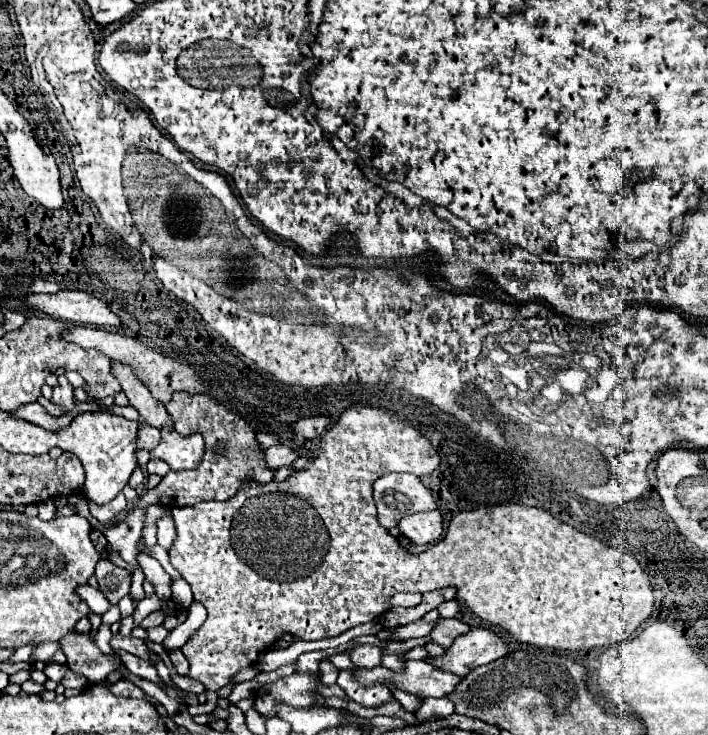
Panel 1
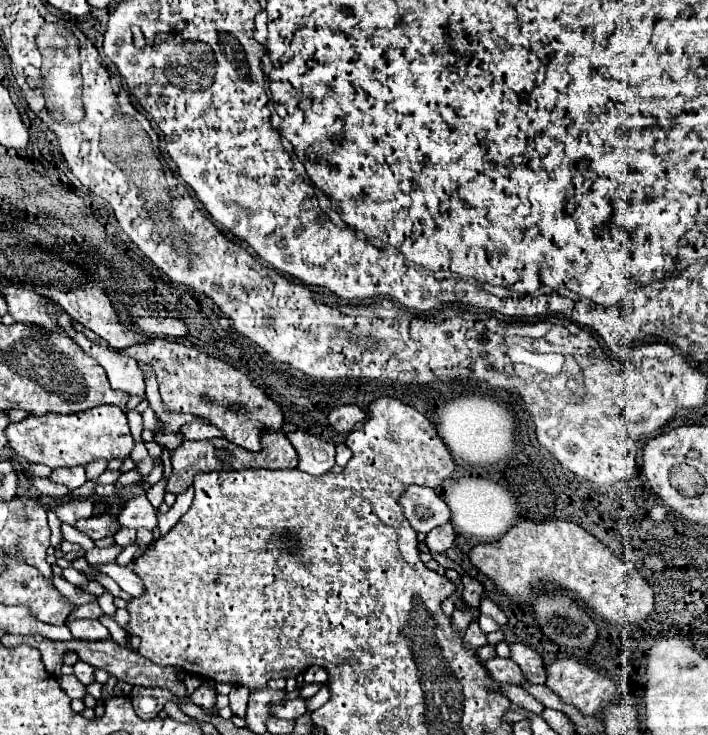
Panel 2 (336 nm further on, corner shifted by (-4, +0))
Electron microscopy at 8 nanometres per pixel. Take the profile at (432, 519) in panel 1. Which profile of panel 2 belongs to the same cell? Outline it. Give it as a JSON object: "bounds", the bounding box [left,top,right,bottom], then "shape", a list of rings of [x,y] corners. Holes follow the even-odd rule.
{"bounds":[426,522,454,552],"shape":[[[450,522],[432,530],[426,536],[426,546],[430,548],[430,552],[446,552],[452,546],[452,542],[454,542],[454,528]]]}

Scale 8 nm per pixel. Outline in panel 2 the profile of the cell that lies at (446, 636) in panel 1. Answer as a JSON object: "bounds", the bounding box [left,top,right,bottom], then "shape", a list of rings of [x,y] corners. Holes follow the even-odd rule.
{"bounds":[484,658,526,686],"shape":[[[492,658],[484,664],[490,672],[490,676],[500,682],[500,684],[512,684],[512,686],[520,686],[526,682],[522,670],[518,668],[516,662],[506,660],[506,658]]]}

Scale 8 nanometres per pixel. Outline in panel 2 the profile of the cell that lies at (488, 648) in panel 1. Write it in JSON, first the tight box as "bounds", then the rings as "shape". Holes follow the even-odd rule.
{"bounds":[510,644,546,684],"shape":[[[510,644],[510,652],[512,652],[512,660],[520,666],[528,682],[546,684],[546,668],[542,656],[536,650],[524,644]]]}

